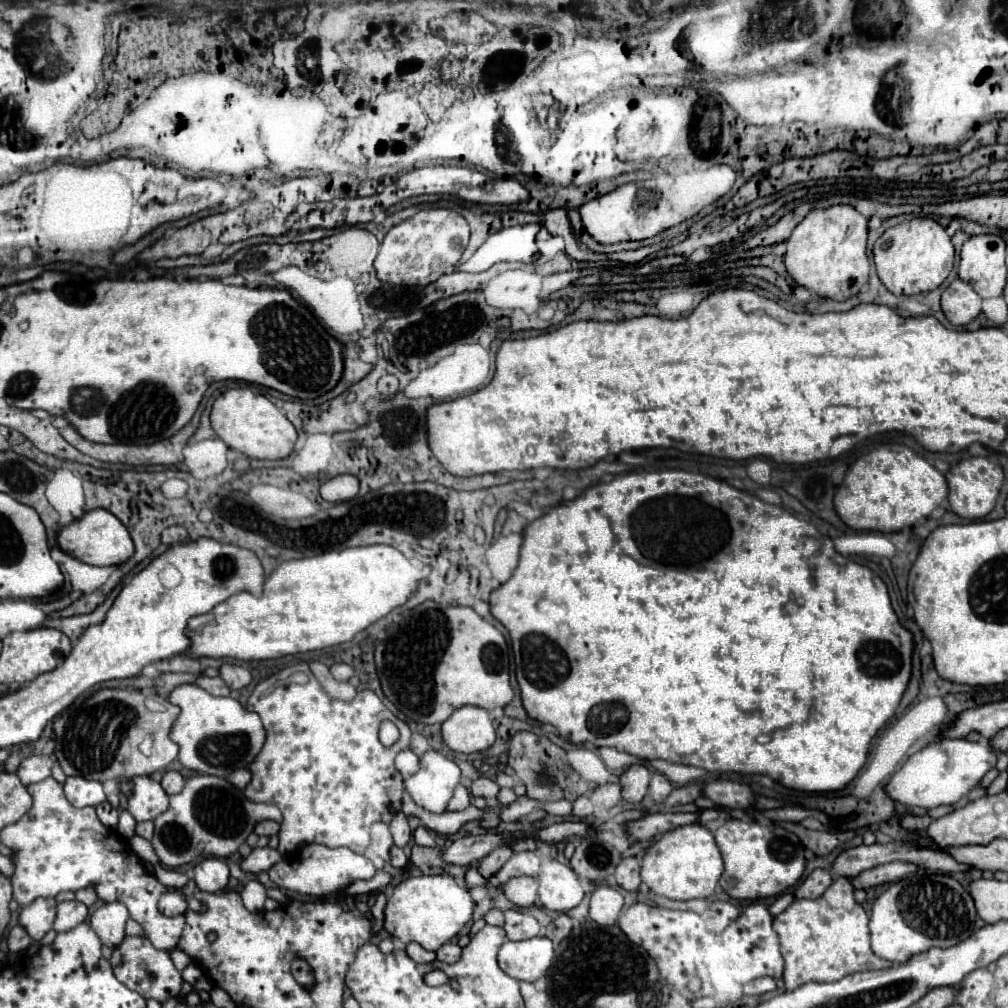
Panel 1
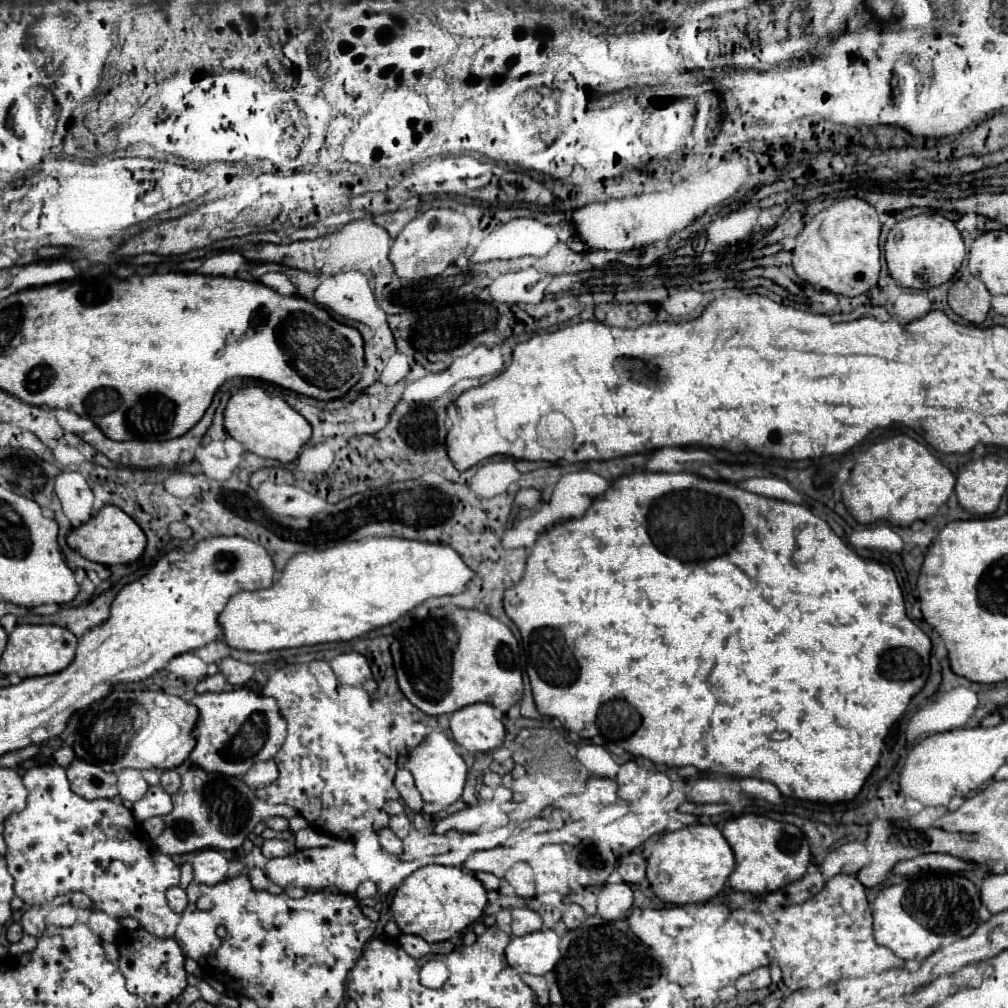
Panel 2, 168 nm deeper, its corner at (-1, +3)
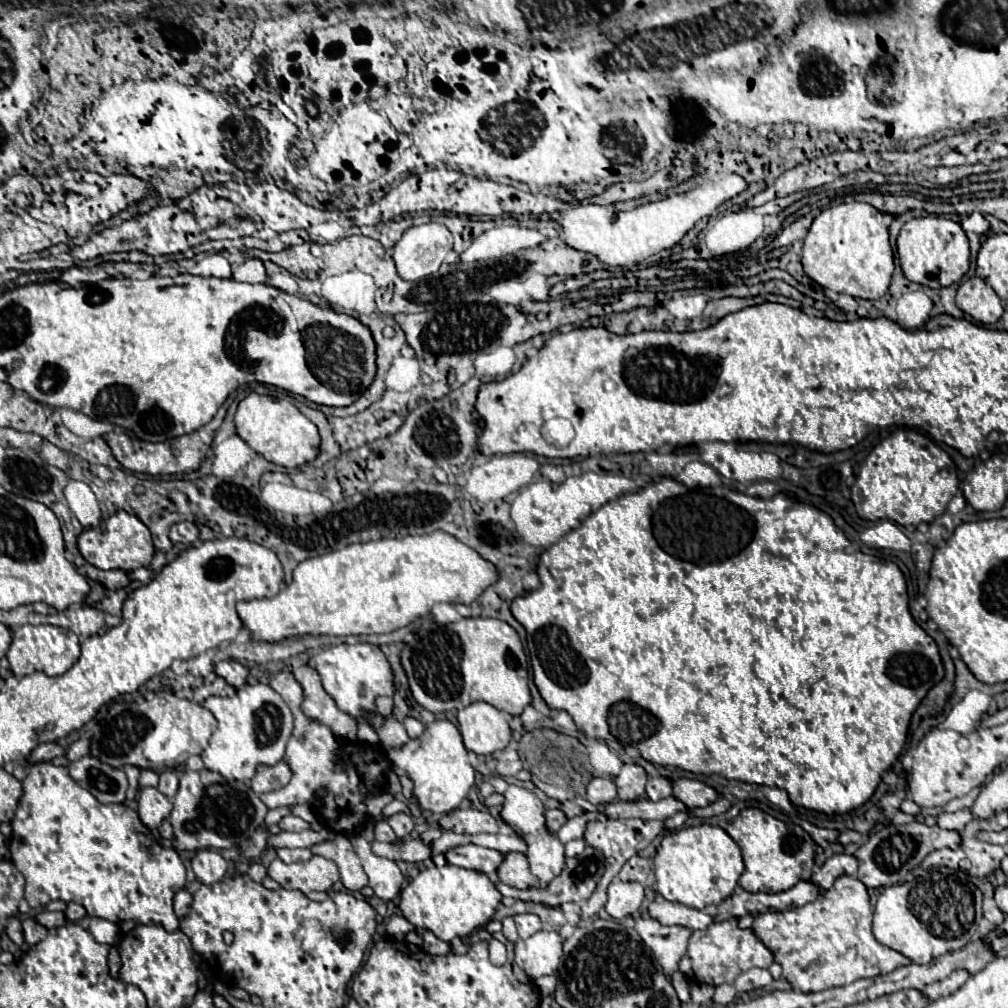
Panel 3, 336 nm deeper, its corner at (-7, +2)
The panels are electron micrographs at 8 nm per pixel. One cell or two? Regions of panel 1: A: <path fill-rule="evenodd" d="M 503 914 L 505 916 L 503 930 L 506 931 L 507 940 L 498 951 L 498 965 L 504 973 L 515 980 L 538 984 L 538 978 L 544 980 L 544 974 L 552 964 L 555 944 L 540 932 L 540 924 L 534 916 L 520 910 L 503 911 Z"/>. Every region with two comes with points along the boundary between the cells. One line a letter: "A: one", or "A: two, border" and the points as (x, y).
A: two, border (542, 934), (527, 939), (507, 939)

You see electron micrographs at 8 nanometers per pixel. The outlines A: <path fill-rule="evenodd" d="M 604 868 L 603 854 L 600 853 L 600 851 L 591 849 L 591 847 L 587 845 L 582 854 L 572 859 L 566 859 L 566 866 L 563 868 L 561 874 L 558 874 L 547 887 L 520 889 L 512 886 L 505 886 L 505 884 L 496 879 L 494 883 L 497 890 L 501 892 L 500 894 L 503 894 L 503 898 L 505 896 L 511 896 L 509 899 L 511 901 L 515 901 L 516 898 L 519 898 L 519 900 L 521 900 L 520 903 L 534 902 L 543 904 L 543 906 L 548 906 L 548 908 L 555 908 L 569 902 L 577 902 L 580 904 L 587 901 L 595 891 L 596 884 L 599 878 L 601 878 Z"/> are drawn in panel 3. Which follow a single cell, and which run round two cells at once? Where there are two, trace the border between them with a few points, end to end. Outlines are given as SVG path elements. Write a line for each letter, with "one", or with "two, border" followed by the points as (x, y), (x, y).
A: one

